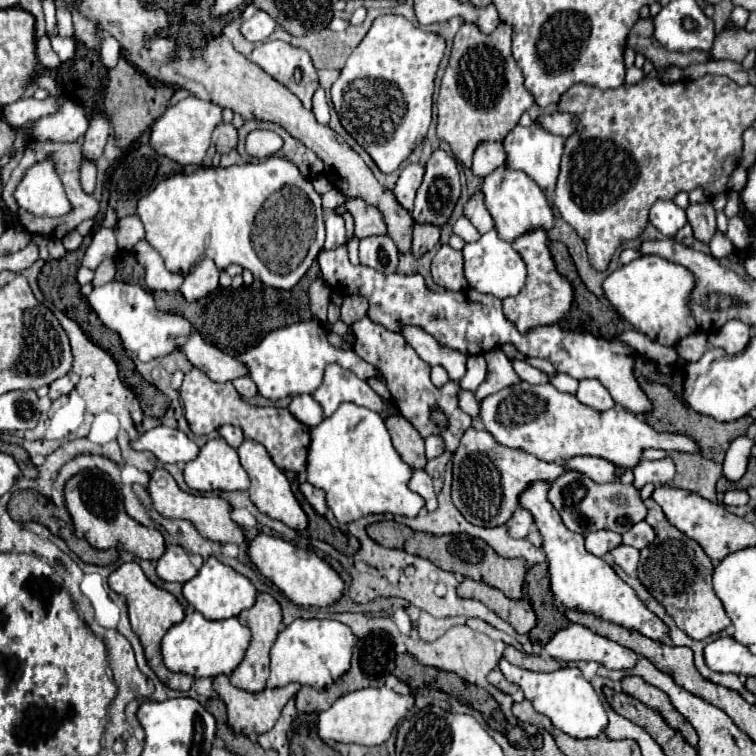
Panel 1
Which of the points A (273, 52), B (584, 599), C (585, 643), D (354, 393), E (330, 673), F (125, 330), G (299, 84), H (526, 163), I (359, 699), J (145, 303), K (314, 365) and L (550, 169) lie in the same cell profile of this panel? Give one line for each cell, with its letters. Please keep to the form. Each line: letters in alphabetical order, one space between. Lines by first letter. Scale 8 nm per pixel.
A G
B
C
D
E
F J
H L
I
K

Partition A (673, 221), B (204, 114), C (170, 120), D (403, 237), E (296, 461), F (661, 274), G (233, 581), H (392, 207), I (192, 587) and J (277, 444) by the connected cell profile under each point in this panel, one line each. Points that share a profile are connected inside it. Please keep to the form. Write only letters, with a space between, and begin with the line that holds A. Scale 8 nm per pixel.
A
B C
D H
E J
F
G I

